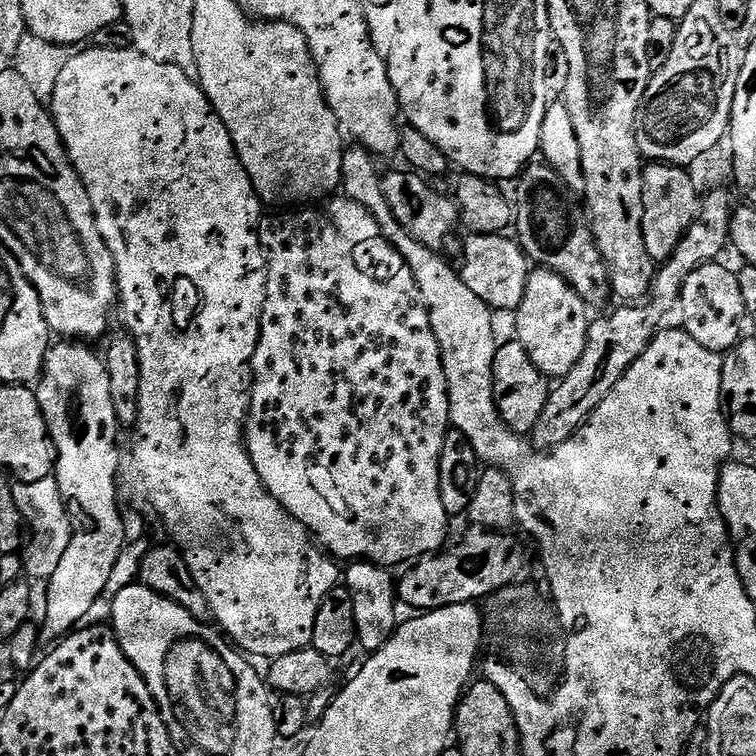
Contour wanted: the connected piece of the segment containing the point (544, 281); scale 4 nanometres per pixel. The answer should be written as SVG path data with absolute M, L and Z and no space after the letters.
M541 267L529 271L525 296L520 307L514 312L514 336L526 350L530 362L534 362L534 366L543 376L565 376L566 370L570 370L570 366L575 366L578 358L582 358L582 350L586 350L590 323L587 311L589 312L589 309L584 299L557 272Z

